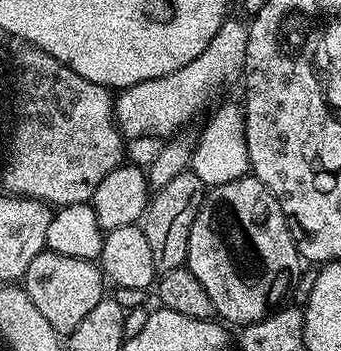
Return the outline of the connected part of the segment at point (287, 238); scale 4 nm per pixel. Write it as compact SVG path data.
M254 174L206 192L193 229L189 229L185 265L205 285L220 320L246 325L271 314L284 302L283 294L298 273L299 263L292 224L273 193Z

